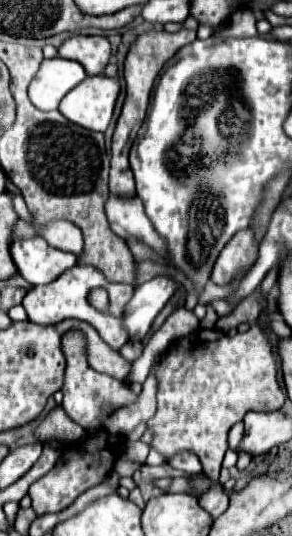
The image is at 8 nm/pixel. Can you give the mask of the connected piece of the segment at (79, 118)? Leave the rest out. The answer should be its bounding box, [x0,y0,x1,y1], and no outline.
[59,76,119,132]

